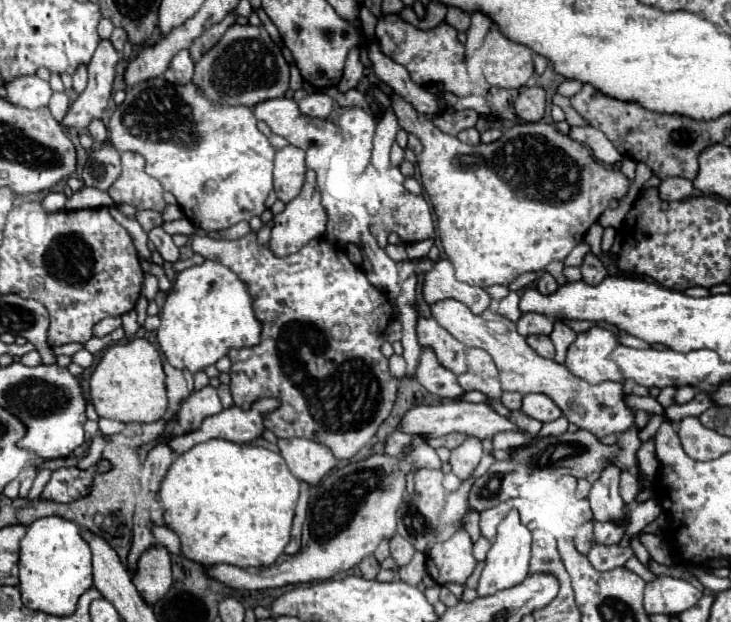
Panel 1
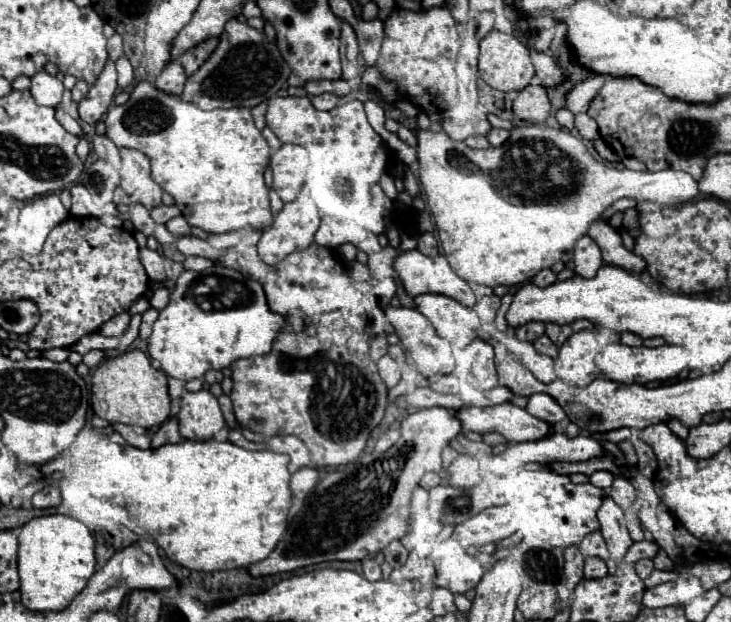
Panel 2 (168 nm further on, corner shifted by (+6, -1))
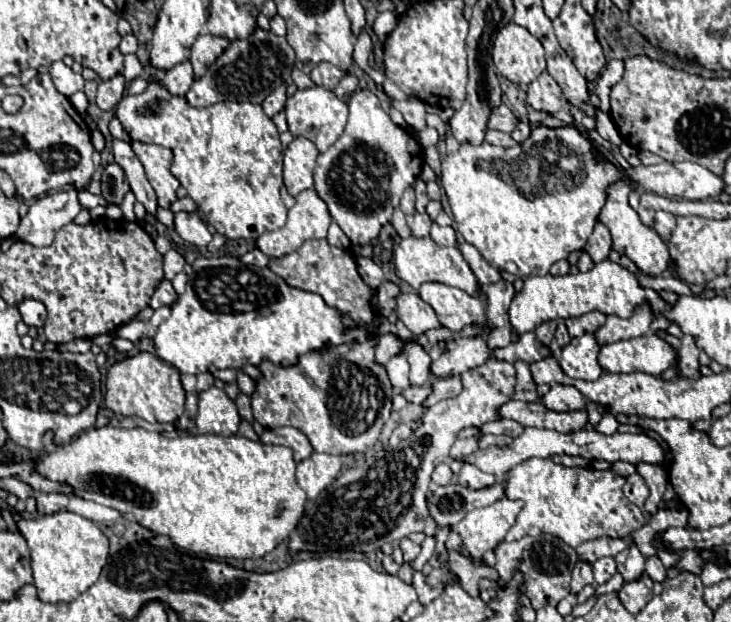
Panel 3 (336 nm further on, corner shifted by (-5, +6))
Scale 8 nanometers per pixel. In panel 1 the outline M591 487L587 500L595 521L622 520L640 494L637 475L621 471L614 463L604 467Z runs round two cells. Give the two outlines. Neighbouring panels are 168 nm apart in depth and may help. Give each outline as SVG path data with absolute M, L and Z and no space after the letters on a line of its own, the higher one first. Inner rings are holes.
M608 463L600 472L599 479L591 483L587 496L595 521L622 520L630 507L624 503L619 493L621 470L614 463Z
M621 471L619 493L628 507L637 503L640 494L639 478L637 478L637 475L633 475L633 473L629 473L629 471Z

